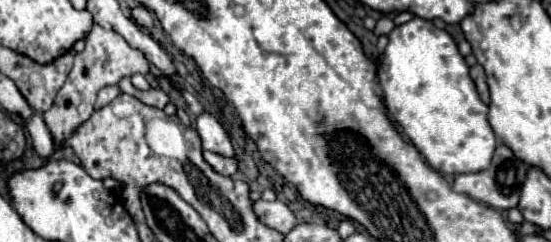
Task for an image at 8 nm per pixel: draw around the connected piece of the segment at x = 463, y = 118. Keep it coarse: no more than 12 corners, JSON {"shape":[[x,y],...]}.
{"shape":[[395,26],[379,66],[389,116],[441,174],[497,146],[453,38]]}

